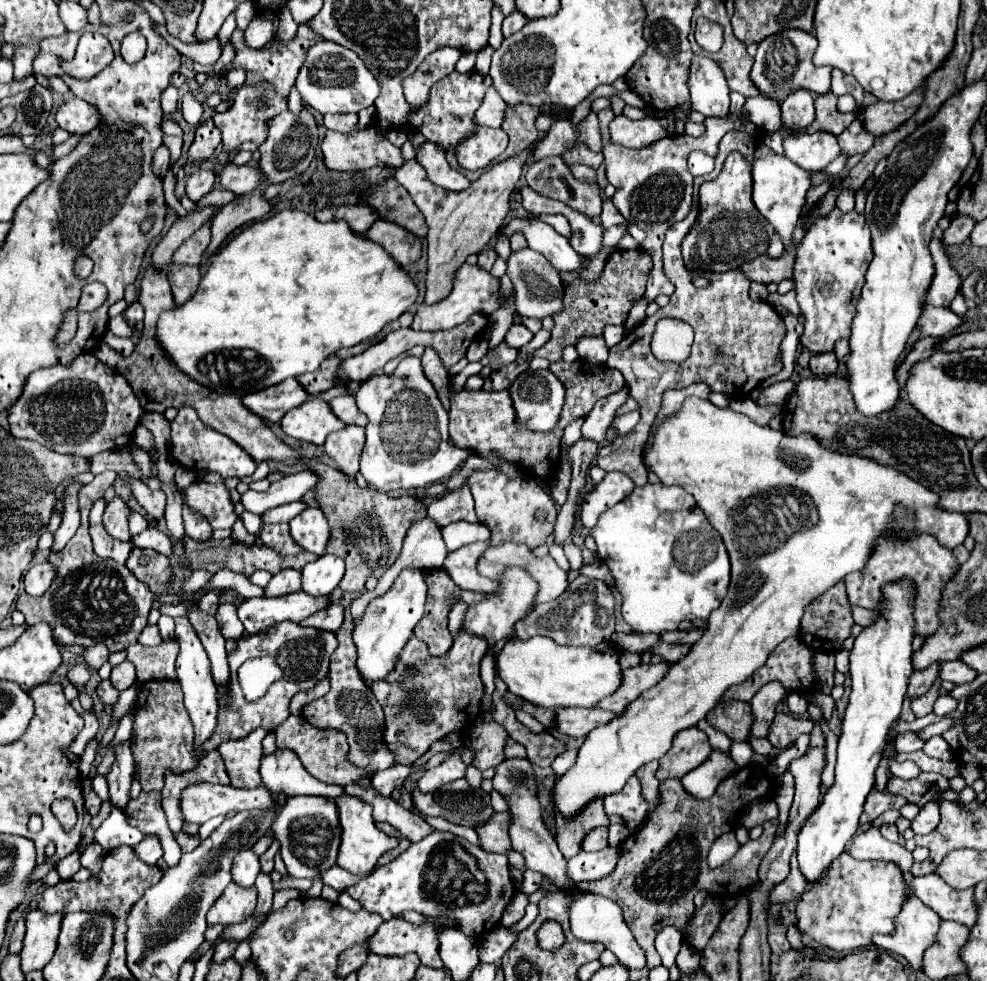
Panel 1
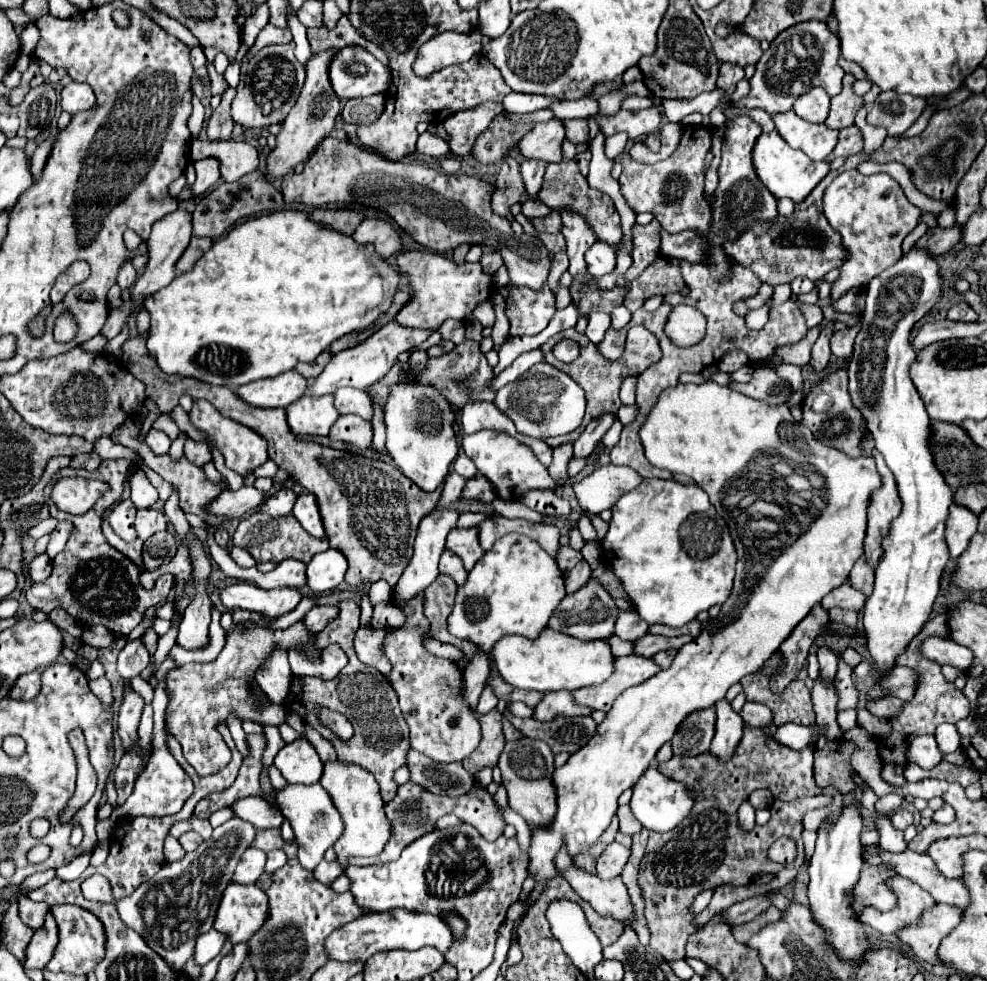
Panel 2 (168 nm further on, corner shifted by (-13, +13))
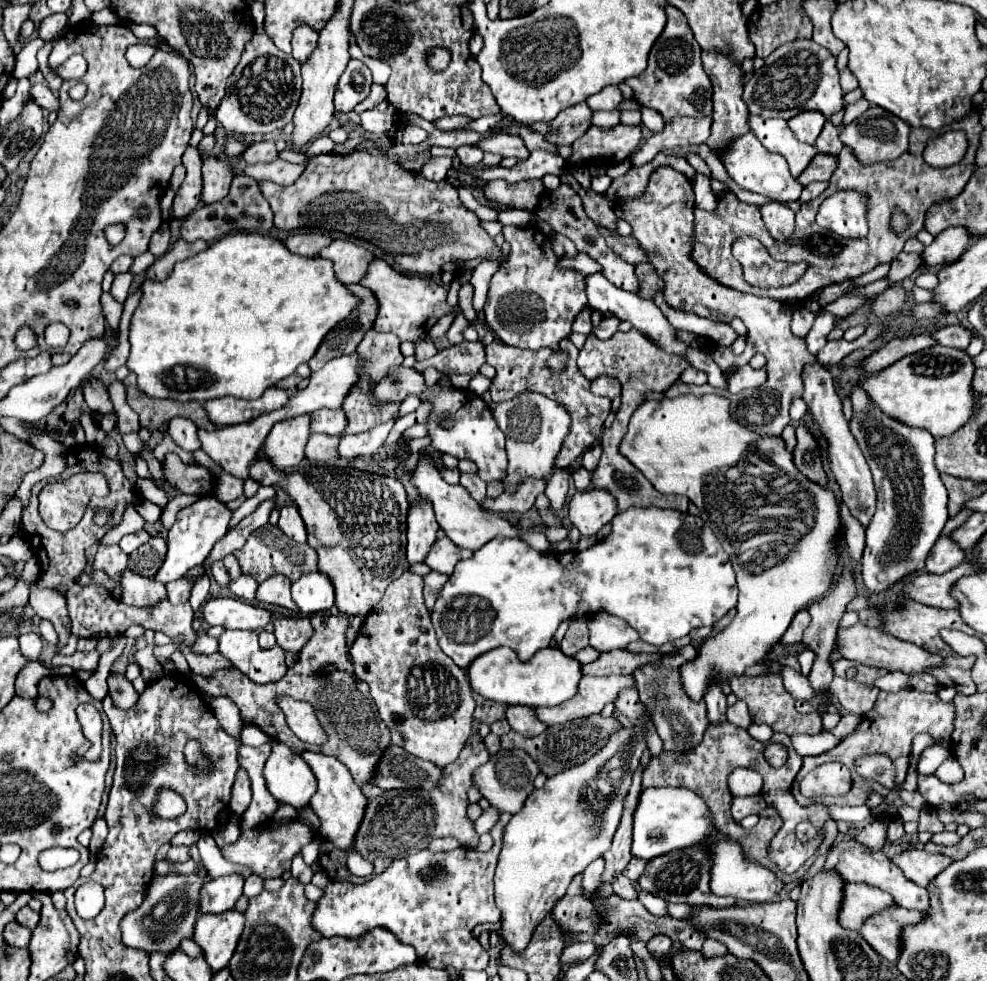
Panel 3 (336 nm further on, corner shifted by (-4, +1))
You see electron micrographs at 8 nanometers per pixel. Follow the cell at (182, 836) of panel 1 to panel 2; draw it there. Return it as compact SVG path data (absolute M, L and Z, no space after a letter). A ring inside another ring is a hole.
M187 831L185 835L181 835L179 837L179 843L183 845L183 849L185 851L195 851L199 845L201 845L201 835L199 833L195 833L195 831Z

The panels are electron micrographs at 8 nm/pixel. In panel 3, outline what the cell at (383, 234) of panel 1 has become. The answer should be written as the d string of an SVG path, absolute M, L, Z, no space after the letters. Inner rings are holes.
M334 239L326 251L320 251L320 257L330 259L338 279L342 279L346 285L352 285L362 281L362 275L366 275L368 265L374 259L374 253L366 247L354 245L348 239Z

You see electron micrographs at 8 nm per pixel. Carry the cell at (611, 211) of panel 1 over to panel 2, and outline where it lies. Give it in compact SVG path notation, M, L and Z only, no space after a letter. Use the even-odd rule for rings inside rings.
M565 139L565 143L561 143L561 151L566 159L573 159L577 153L581 153L585 149L587 149L587 145L573 145L569 139Z

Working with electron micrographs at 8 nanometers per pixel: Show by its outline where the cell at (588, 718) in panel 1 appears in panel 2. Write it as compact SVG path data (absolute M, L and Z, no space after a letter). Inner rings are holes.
M553 691L553 693L545 693L543 701L537 703L535 707L535 715L533 719L539 721L553 721L557 715L591 715L593 709L589 707L581 707L571 699L569 691Z

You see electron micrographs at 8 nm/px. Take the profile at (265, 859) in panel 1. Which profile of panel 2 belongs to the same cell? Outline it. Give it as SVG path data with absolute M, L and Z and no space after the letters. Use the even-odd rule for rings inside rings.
M271 851L267 853L267 865L265 865L265 873L273 873L277 871L279 867L283 867L287 863L287 855L283 851Z

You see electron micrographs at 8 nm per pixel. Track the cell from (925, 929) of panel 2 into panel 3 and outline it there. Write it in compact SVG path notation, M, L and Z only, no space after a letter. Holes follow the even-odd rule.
M894 907L894 911L884 911L882 915L874 915L874 919L866 921L862 927L862 937L870 943L870 947L882 955L884 959L896 963L902 953L902 931L908 925L918 925L924 921L922 911L910 911L904 907Z

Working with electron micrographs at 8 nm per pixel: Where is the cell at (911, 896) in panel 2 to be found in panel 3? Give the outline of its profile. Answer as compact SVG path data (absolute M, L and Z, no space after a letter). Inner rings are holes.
M846 883L840 923L846 929L860 931L868 917L882 913L894 905L894 897L866 883Z

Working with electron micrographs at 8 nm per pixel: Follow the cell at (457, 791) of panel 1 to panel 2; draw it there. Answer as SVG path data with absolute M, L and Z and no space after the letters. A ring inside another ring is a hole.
M415 749L407 751L407 767L411 771L411 781L431 793L459 797L475 785L475 779L461 763L435 763Z

